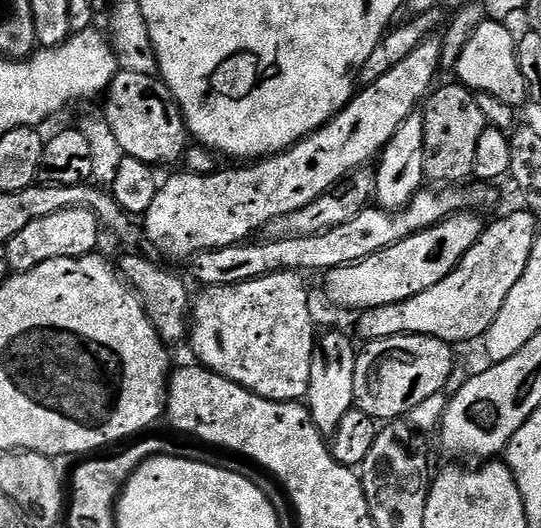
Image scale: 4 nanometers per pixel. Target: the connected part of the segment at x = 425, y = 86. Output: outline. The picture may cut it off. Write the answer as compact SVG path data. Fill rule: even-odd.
M423 41L406 59L402 59L402 63L398 63L398 67L394 67L394 71L386 71L386 75L382 75L382 79L378 79L373 85L363 86L341 113L336 114L322 128L299 141L297 145L285 149L283 153L257 160L247 167L236 167L240 169L221 168L210 175L179 171L180 173L174 174L165 185L163 182L157 188L154 203L150 203L150 207L143 213L145 239L162 256L169 257L172 261L185 260L184 262L207 249L221 249L227 245L247 242L259 229L260 232L267 230L270 222L314 203L314 199L330 192L345 177L375 162L386 143L390 143L394 131L402 127L402 119L417 112L418 106L432 92L432 80L435 79L436 73L440 72L440 41Z

